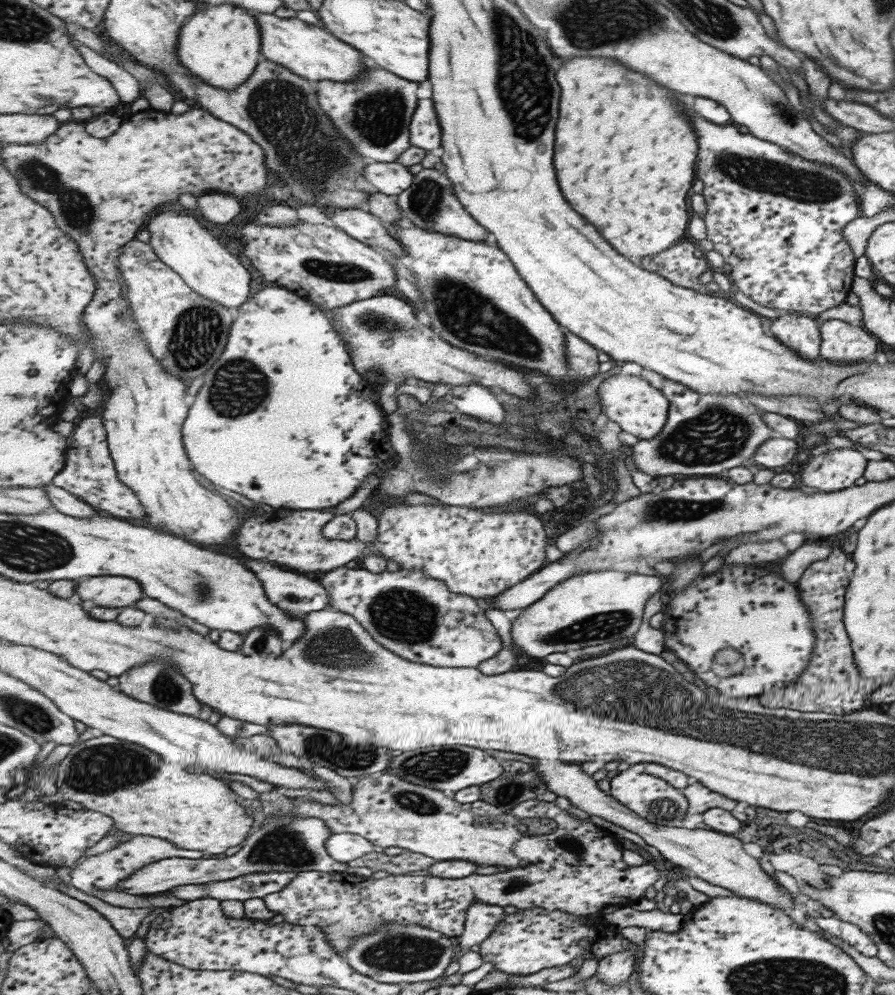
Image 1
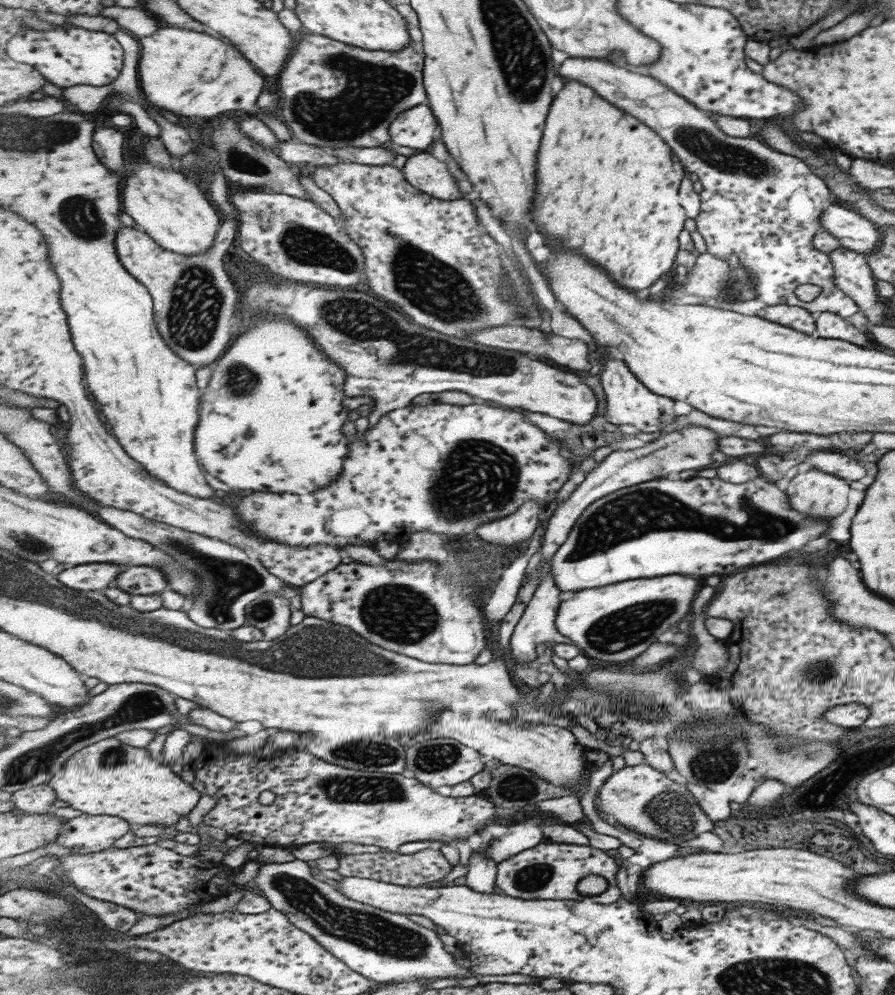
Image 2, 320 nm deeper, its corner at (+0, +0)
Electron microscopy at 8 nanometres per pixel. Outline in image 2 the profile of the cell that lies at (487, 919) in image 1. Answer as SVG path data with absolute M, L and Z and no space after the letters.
M489 828L479 831L478 835L482 842L469 858L466 885L477 892L491 893L497 884L498 862L486 856L495 836L491 835Z

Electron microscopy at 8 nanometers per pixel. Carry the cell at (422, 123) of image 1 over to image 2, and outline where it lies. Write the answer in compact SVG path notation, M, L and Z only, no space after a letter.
M420 104L402 112L392 125L391 142L409 148L429 150L439 121L429 105Z

